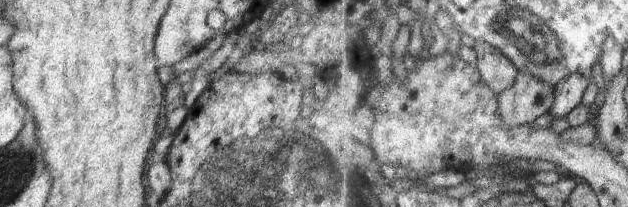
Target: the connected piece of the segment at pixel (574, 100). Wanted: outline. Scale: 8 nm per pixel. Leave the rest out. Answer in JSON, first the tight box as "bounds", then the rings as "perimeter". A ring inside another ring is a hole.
{"bounds":[551,72,591,119],"perimeter":[[[576,72],[558,84],[556,103],[551,112],[555,119],[567,118],[583,102],[583,96],[589,90],[591,81],[587,75]]]}

